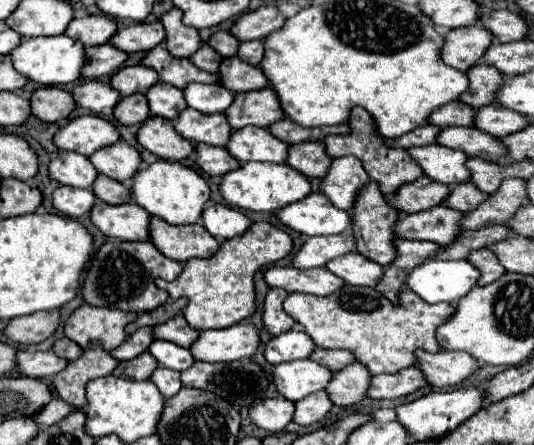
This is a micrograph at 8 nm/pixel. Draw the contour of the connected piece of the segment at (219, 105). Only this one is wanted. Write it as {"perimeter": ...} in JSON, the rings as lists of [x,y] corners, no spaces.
{"perimeter":[[[191,83],[183,89],[187,105],[201,113],[223,113],[235,99],[235,93],[219,83]]]}

